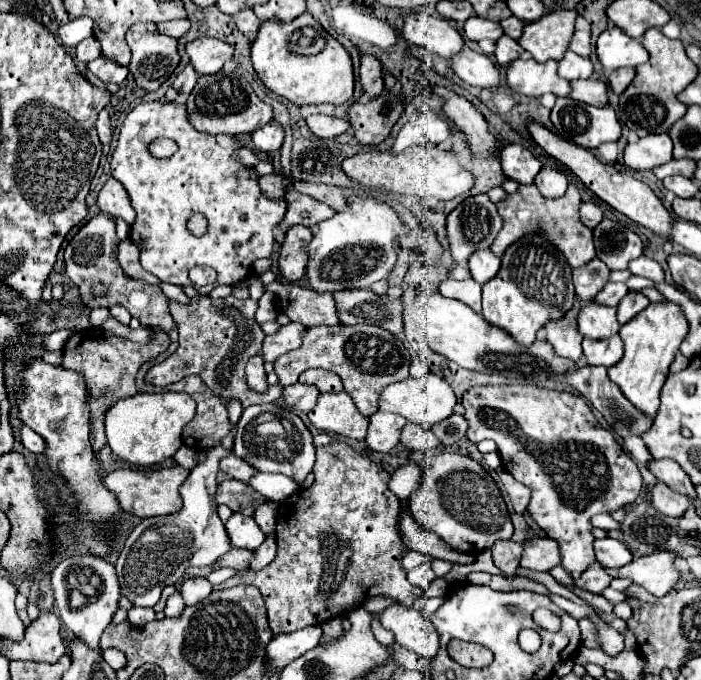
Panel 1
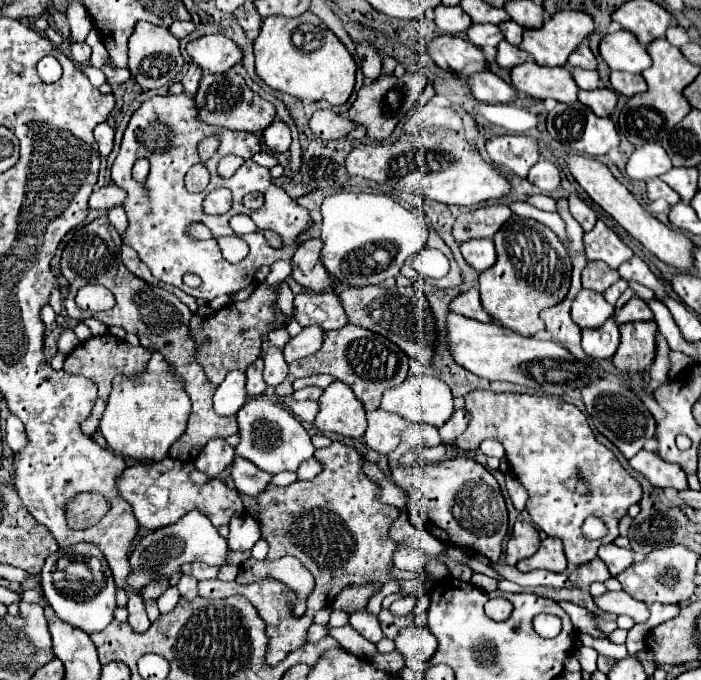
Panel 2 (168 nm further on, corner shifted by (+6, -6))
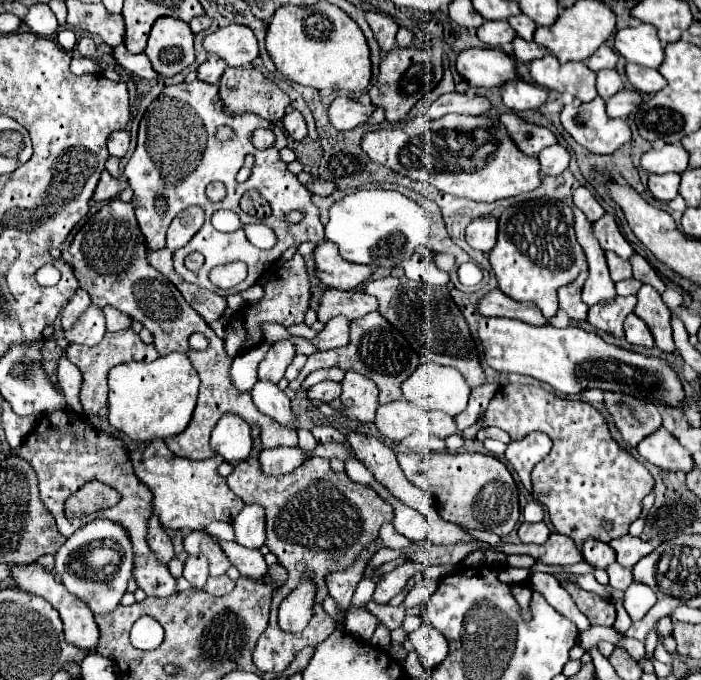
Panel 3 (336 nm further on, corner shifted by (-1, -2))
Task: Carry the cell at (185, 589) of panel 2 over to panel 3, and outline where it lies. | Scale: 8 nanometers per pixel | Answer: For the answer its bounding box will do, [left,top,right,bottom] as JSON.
[184,555,208,589]

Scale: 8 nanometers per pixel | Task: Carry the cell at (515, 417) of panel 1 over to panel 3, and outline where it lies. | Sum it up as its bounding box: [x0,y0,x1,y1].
[462,383,654,547]

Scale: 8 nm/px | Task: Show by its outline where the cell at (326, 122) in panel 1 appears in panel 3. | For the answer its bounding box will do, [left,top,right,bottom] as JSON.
[328,97,374,131]

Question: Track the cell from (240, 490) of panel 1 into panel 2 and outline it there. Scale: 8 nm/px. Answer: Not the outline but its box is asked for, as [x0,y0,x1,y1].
[117,457,245,531]

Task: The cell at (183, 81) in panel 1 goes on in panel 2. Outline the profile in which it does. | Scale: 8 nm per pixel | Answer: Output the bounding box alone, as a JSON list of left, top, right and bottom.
[181,65,203,95]

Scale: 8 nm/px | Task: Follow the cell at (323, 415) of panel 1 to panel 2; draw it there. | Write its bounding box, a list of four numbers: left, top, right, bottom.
[315,381,367,437]

